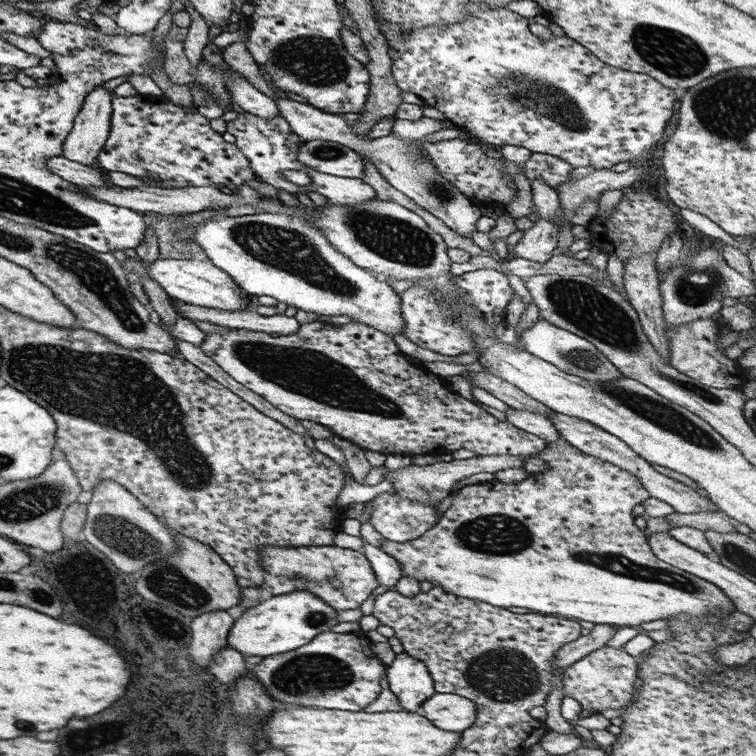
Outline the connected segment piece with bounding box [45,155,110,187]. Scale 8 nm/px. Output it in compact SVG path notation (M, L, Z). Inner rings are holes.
M62 155L49 157L45 161L45 167L61 180L75 184L77 187L101 187L101 185L110 184L107 181L107 174L103 170L97 170L91 166L83 166L77 162L71 162L63 158Z

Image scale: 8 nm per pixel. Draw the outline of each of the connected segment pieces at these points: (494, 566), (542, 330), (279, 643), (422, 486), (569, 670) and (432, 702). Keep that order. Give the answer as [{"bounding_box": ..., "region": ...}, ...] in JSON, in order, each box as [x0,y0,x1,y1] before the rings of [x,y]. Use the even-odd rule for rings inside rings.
[{"bounding_box":[378,439,736,627],"region":[[[555,439],[555,441],[544,443],[544,446],[536,456],[546,463],[544,471],[532,473],[517,483],[503,484],[497,480],[491,480],[462,487],[453,493],[451,503],[438,518],[437,522],[419,538],[401,544],[381,539],[378,550],[385,552],[387,556],[391,556],[401,566],[403,576],[409,576],[409,578],[413,578],[417,582],[427,580],[431,586],[439,586],[439,588],[443,588],[449,594],[455,594],[455,596],[461,598],[479,600],[479,602],[485,602],[499,608],[519,606],[519,608],[527,608],[527,610],[533,613],[577,618],[577,620],[585,620],[585,622],[592,622],[595,625],[609,624],[617,627],[632,627],[641,624],[641,622],[667,620],[667,617],[673,617],[673,615],[679,615],[679,613],[709,615],[709,613],[715,613],[715,611],[723,611],[723,613],[731,614],[736,610],[733,602],[715,584],[711,584],[711,582],[707,582],[703,578],[693,576],[693,574],[662,562],[650,552],[650,546],[646,537],[633,523],[634,515],[631,513],[631,510],[637,504],[642,504],[650,496],[645,487],[641,485],[641,481],[633,473],[629,473],[629,471],[621,469],[621,467],[617,467],[617,465],[609,461],[603,461],[597,457],[585,454],[573,448],[573,445],[563,439]]]},{"bounding_box":[522,318,622,382],"region":[[[538,318],[537,322],[522,335],[525,351],[535,356],[535,358],[553,364],[555,368],[558,368],[561,372],[565,372],[565,374],[578,376],[585,380],[607,382],[607,380],[621,378],[622,374],[618,369],[587,342],[587,340],[556,327]]]},{"bounding_box":[227,592,337,657],"region":[[[289,592],[271,596],[258,604],[247,607],[243,613],[233,621],[227,644],[229,648],[237,650],[243,657],[247,656],[273,656],[281,652],[289,652],[307,644],[314,636],[327,632],[331,626],[337,624],[337,613],[323,600],[309,592]]]},{"bounding_box":[383,456,525,505],"region":[[[475,456],[467,459],[451,459],[449,462],[436,460],[433,464],[428,465],[414,465],[409,463],[407,466],[398,469],[389,469],[385,464],[383,465],[383,480],[387,480],[393,490],[405,500],[421,501],[431,505],[437,505],[441,502],[449,492],[454,483],[464,477],[481,472],[488,472],[494,474],[503,468],[521,467],[523,466],[523,457],[525,456]]]},{"bounding_box":[561,645,637,713],"region":[[[603,645],[564,668],[561,673],[562,693],[565,697],[577,700],[581,710],[593,710],[595,713],[601,710],[620,711],[633,694],[633,681],[636,680],[637,669],[635,658],[625,653],[623,648]]]},{"bounding_box":[419,693,475,732],"region":[[[433,693],[419,706],[419,713],[445,732],[462,732],[475,722],[475,704],[451,693]]]}]

